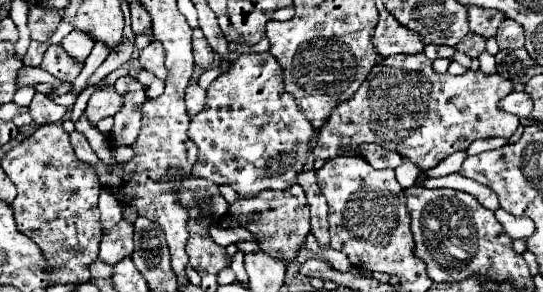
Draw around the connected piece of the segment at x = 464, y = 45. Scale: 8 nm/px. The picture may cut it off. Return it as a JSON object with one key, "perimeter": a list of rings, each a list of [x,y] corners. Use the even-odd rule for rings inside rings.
{"perimeter":[[[470,32],[470,34],[466,34],[466,36],[458,42],[456,50],[464,52],[464,54],[470,56],[470,58],[478,58],[478,56],[486,50],[486,38],[482,38],[482,36]]]}

